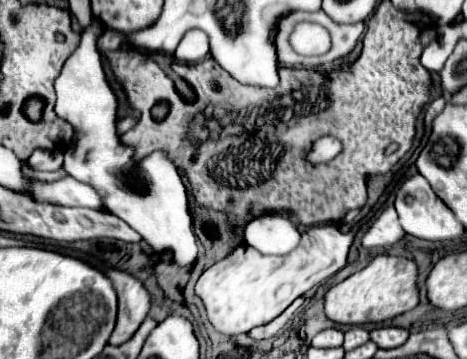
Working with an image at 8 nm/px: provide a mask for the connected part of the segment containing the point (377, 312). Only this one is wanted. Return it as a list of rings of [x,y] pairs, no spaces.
[[[377,255],[365,269],[353,273],[325,293],[325,315],[339,325],[381,323],[393,319],[395,315],[411,311],[417,303],[417,265],[405,257]]]

